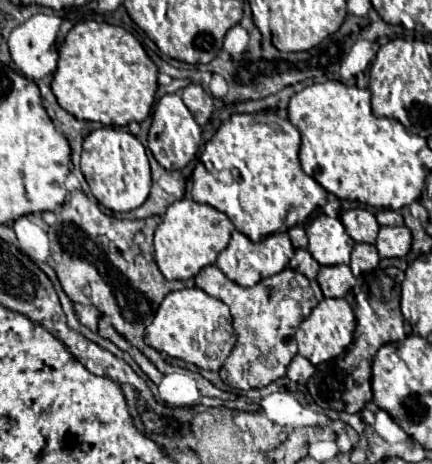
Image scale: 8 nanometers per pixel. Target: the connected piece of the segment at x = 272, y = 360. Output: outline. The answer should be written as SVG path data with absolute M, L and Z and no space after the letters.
M208 265L196 275L196 287L212 297L218 297L230 307L238 343L222 365L220 377L232 389L260 389L284 377L288 363L298 353L294 337L296 327L322 299L318 283L292 269L284 269L272 277L266 277L254 287L240 287L230 281L216 265Z

